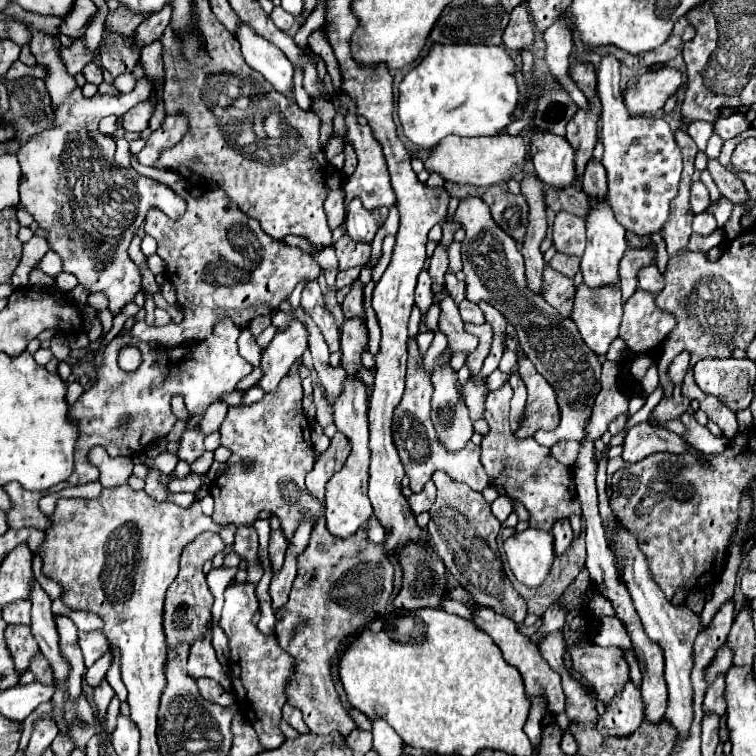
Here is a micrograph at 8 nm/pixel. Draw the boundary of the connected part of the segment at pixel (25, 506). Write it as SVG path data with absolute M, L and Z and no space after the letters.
M9 482L3 488L13 502L11 510L7 512L9 528L33 526L33 528L45 530L49 526L49 518L43 516L37 506L37 502L41 500L41 494L45 494L45 492L29 492L29 490L21 488L21 484L17 484L17 482Z

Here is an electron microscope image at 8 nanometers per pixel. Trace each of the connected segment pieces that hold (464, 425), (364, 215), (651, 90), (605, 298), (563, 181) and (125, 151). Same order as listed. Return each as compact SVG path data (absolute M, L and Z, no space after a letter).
M447 348L445 350L445 356L439 360L439 368L431 376L433 390L435 390L433 392L433 398L431 398L431 420L435 424L435 430L439 434L441 444L447 450L455 452L455 450L461 450L469 442L469 438L473 436L475 430L473 430L473 422L471 422L471 418L467 414L467 406L465 406L463 396L461 396L461 384L457 380L457 372L449 364L451 356L453 356L453 350Z
M357 198L347 204L347 234L355 242L373 242L377 234L375 218L363 208L361 200Z
M663 66L657 72L645 72L641 76L633 76L629 80L627 90L623 92L623 100L627 104L629 114L633 116L655 114L679 90L681 84L683 84L683 74L677 68Z
M585 284L577 286L575 302L571 320L577 324L583 342L595 352L595 354L607 354L609 344L619 336L619 326L623 318L623 300L621 300L621 288L585 288Z
M551 132L537 134L529 142L529 154L537 176L547 186L569 186L575 180L575 152L569 142Z
M119 124L119 128L113 132L113 138L115 138L115 142L117 142L117 152L115 152L115 160L117 160L117 164L121 164L121 166L127 166L127 168L131 168L131 164L129 164L129 156L131 156L131 152L129 152L129 142L125 140L125 130L121 128L121 124Z

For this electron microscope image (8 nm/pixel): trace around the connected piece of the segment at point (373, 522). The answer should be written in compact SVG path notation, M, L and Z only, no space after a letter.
M375 514L369 516L365 532L367 532L367 540L369 540L369 542L373 542L373 544L381 544L381 546L385 544L385 540L387 540L387 536L389 536L389 530L377 520Z

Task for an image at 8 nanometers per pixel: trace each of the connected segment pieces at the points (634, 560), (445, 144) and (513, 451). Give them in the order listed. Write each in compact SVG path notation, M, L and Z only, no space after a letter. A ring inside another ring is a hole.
M613 518L609 524L613 528L613 538L607 540L607 544L615 550L615 558L623 566L623 570L621 570L623 582L625 582L625 586L627 586L627 590L635 602L635 608L637 608L639 618L645 626L645 632L665 652L665 680L669 686L669 702L667 702L665 716L675 726L677 738L683 740L683 738L687 738L689 726L693 722L693 708L691 708L693 688L691 688L689 676L691 676L691 668L693 668L693 656L691 656L693 654L693 640L697 638L697 632L699 632L699 616L695 616L689 610L689 606L685 606L685 604L675 606L675 604L667 602L667 598L663 596L657 582L649 576L649 564L645 560L645 554L639 550L637 538L627 528L623 528L617 522L617 518Z
M507 132L497 136L477 136L461 138L447 136L435 148L431 148L425 160L425 170L439 174L447 182L473 184L473 186L493 186L507 182L511 176L523 172L527 162L527 148L523 136L509 136Z
M503 384L499 390L489 392L485 402L485 420L491 428L481 442L481 462L491 484L501 484L507 496L517 498L531 514L529 526L539 530L551 530L555 520L567 518L569 514L581 514L581 502L573 484L571 468L563 466L551 456L551 450L537 444L535 438L521 440L509 430L509 402L513 398L511 384ZM493 408L493 410L489 410ZM499 408L499 410L495 410ZM505 408L505 410L501 410Z

